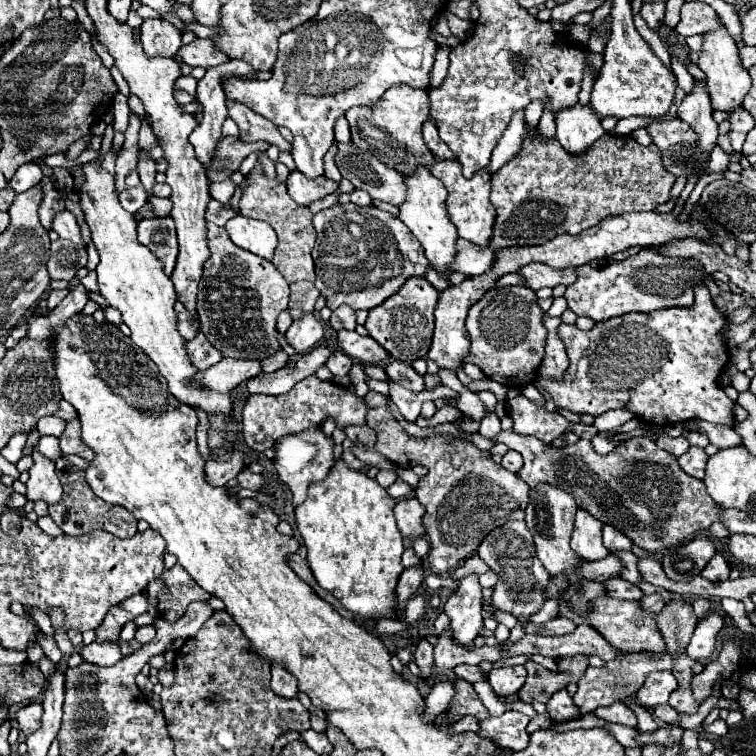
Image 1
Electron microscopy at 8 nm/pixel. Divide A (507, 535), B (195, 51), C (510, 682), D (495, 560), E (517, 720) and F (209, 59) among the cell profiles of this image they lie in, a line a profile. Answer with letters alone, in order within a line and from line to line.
A D
B F
C
E

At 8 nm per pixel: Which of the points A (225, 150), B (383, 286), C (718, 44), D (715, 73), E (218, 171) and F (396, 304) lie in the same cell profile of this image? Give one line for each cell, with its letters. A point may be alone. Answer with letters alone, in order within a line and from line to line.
A E
B
C D
F

